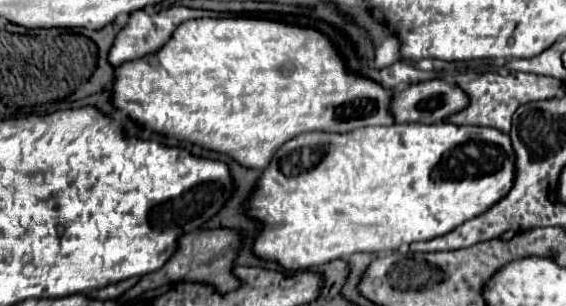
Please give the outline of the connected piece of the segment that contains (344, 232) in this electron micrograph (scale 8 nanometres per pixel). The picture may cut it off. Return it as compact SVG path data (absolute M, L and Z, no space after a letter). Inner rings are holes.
M406 122L406 124L394 124L394 126L368 126L368 128L356 128L346 134L336 132L306 132L296 138L292 138L288 144L284 144L276 156L272 158L270 166L264 170L262 178L258 180L258 188L254 192L254 198L250 202L248 214L264 222L264 232L256 238L254 252L260 258L276 260L284 268L290 270L306 270L312 266L322 266L330 260L344 258L356 252L382 252L382 250L396 250L400 244L410 244L418 240L432 240L438 236L444 236L458 228L460 224L488 212L494 204L498 204L510 190L516 170L516 152L512 148L512 140L506 132L498 128L488 126L458 126L450 122L440 124L418 124L418 122Z

